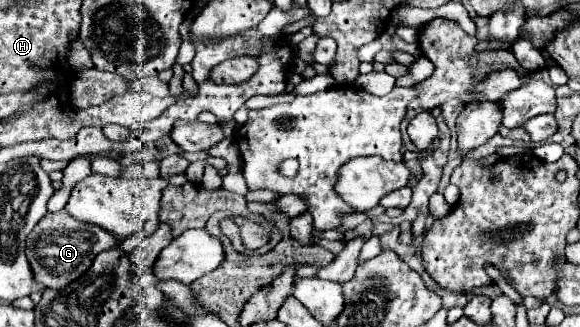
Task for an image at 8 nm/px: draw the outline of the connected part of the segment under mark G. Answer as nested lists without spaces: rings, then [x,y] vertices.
[[[65,209],[57,211],[57,213],[47,213],[37,225],[35,229],[29,233],[27,237],[27,259],[33,271],[33,277],[37,279],[37,283],[45,285],[47,289],[65,289],[71,281],[75,281],[77,277],[81,277],[93,263],[93,259],[113,247],[117,243],[117,239],[97,227],[97,225],[89,225],[89,223],[81,223],[77,219],[73,219]]]

